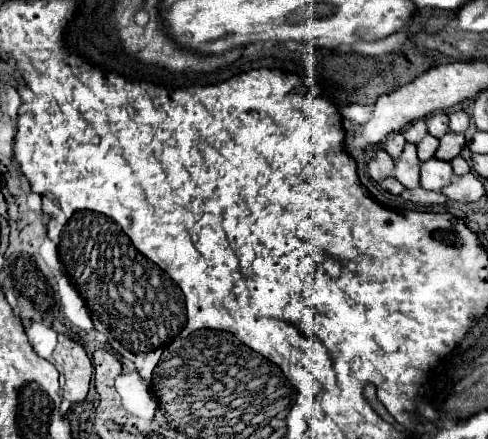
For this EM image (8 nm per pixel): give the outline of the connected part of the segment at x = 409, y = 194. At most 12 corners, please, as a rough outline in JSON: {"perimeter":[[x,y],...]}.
{"perimeter":[[422,187],[404,189],[402,197],[420,205],[438,205],[446,197]]}

